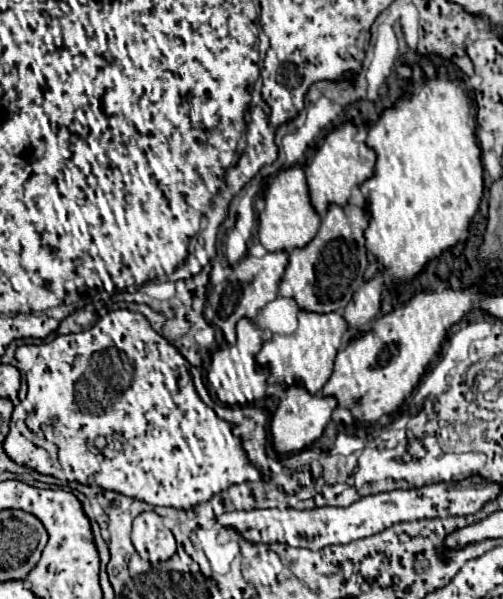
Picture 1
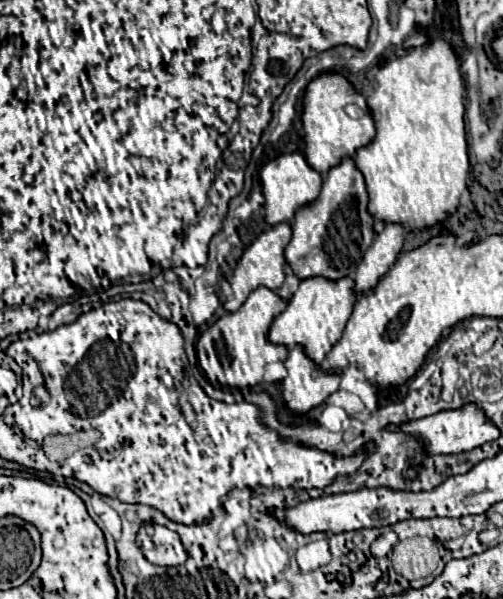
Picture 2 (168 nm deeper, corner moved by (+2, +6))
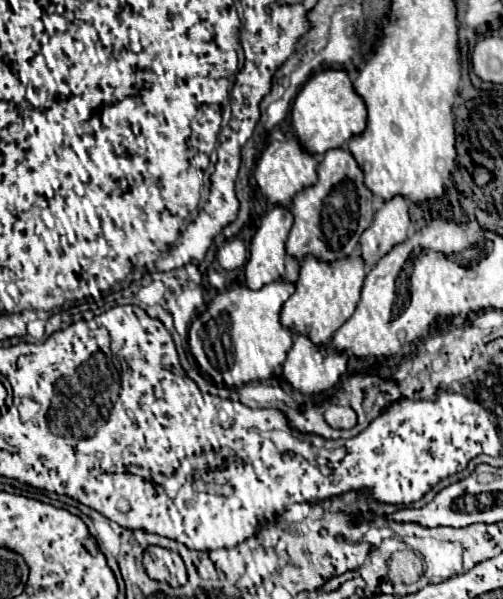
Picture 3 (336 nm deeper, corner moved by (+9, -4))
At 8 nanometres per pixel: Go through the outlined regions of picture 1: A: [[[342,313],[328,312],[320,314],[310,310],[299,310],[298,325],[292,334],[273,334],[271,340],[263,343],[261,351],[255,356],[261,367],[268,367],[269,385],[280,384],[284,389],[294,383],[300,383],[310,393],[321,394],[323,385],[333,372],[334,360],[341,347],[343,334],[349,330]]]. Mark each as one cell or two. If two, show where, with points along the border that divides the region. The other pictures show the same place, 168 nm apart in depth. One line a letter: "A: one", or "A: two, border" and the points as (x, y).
A: one

